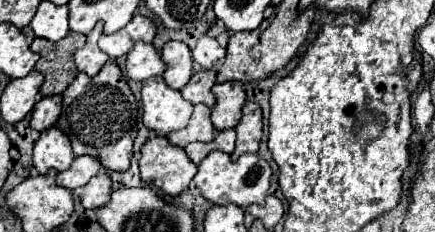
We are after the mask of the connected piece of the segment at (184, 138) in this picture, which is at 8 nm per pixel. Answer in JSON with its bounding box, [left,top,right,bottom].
[167,105,215,147]

